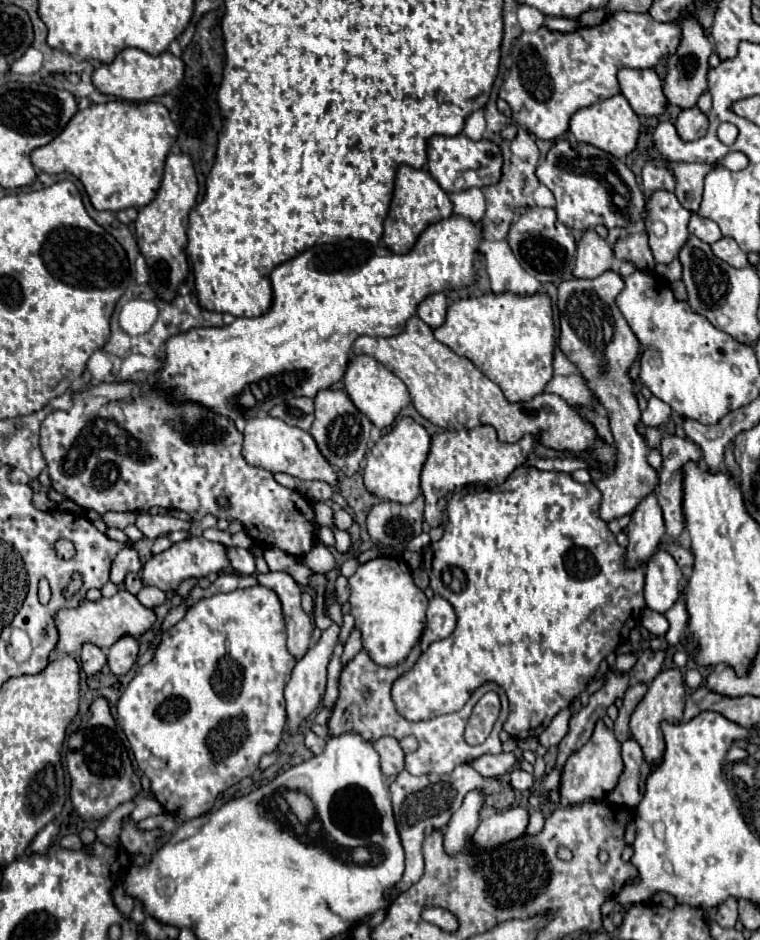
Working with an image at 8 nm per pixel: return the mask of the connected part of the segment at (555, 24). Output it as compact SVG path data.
M546 17L546 19L544 19L544 25L546 25L550 31L558 31L558 33L572 33L572 31L576 31L576 29L580 27L578 21L562 19L562 17Z

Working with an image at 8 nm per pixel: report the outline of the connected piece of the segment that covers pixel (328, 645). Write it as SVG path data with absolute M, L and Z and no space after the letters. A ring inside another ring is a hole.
M332 623L322 633L320 641L296 663L296 667L292 671L292 677L290 677L290 681L286 685L286 691L284 691L290 735L296 735L300 731L302 721L308 719L320 707L320 701L322 701L322 695L324 695L324 689L326 689L326 665L328 665L328 659L332 655L332 649L334 649L334 645L338 641L338 633L340 633L340 627L336 623Z

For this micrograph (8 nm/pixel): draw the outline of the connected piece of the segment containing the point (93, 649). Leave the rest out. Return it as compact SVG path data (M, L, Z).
M84 643L84 645L82 645L82 655L80 655L80 659L82 659L82 669L84 669L88 675L98 673L98 671L106 665L106 653L104 653L100 647L92 645L92 643Z

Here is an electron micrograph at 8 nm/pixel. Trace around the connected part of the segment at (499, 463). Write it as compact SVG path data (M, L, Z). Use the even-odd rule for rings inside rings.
M480 425L474 429L462 429L462 431L442 431L432 437L432 447L428 461L422 469L422 493L426 497L426 509L424 519L430 527L442 525L442 511L440 505L446 499L448 493L480 485L480 487L496 487L506 481L506 477L520 465L524 465L530 455L534 453L534 445L540 441L540 435L526 435L518 443L502 443L496 437L496 431L492 425Z

